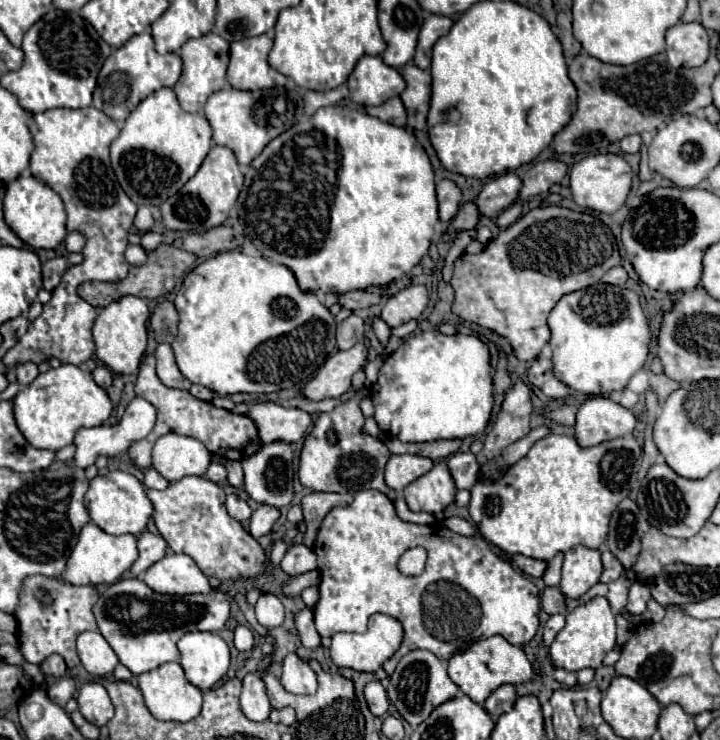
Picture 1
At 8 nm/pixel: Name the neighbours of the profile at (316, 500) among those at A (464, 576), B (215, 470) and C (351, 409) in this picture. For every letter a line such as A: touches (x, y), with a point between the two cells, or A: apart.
A: touches (326, 515)
B: apart
C: touches (333, 491)

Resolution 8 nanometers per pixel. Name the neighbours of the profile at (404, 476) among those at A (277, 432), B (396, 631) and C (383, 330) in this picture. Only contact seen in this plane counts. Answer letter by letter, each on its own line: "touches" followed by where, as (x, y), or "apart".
A: apart
B: apart
C: apart

